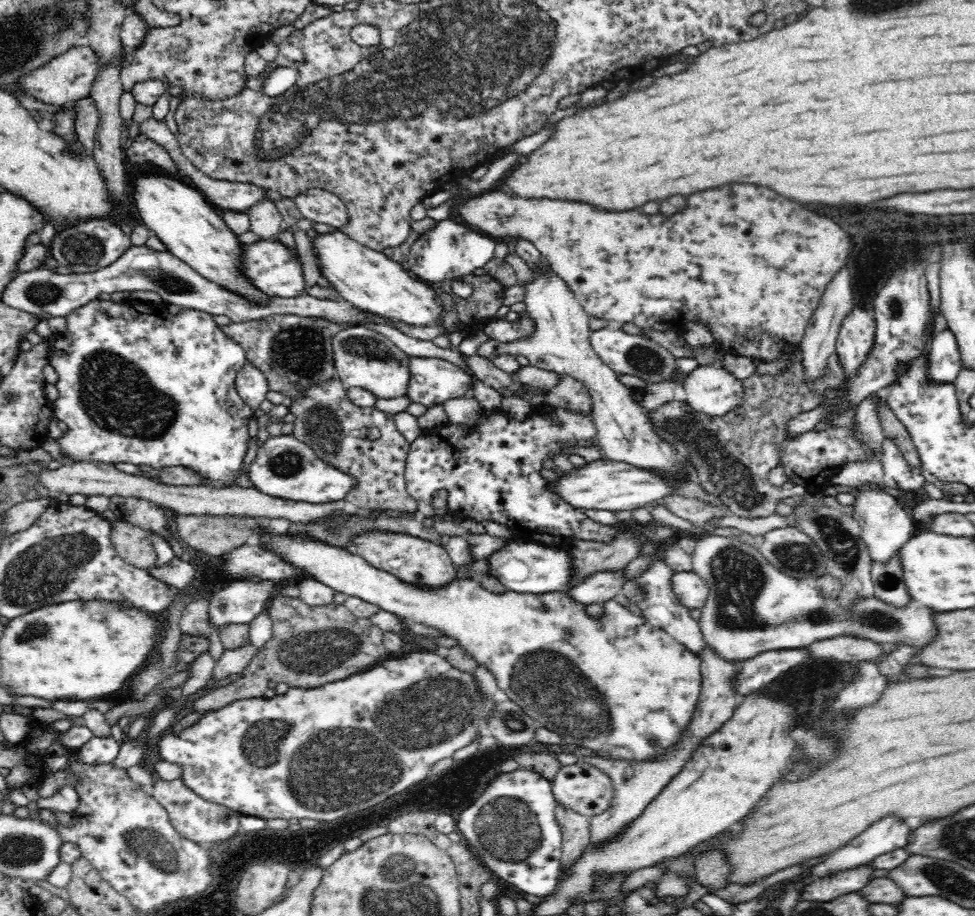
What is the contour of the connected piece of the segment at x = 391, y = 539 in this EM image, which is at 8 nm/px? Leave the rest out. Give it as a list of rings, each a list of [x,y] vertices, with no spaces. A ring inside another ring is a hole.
[[[372,530],[372,532],[356,533],[356,536],[352,536],[350,543],[356,547],[358,555],[370,562],[372,566],[390,572],[411,584],[440,588],[458,579],[454,571],[453,560],[447,551],[424,538],[386,530]]]

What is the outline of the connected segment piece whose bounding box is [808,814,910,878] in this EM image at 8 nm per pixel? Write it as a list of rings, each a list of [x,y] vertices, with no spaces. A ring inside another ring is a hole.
[[[896,814],[884,816],[876,820],[870,828],[866,828],[862,834],[852,838],[844,848],[836,850],[825,863],[812,867],[808,878],[872,863],[877,856],[902,848],[908,842],[908,832],[910,826],[904,818]]]

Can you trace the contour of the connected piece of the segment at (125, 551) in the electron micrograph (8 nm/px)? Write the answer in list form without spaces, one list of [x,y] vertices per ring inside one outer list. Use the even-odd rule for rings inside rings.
[[[130,522],[112,525],[111,542],[121,559],[132,566],[153,570],[156,562],[154,544],[149,533]]]

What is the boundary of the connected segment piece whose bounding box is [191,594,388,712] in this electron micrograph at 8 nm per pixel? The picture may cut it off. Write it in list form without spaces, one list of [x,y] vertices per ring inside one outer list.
[[[275,594],[268,602],[268,607],[269,613],[272,615],[272,621],[274,621],[270,640],[244,668],[243,677],[225,686],[215,688],[209,694],[196,698],[191,707],[196,712],[215,711],[235,700],[264,697],[264,692],[268,690],[268,684],[272,680],[279,683],[286,682],[294,688],[318,688],[330,682],[360,674],[360,672],[366,671],[388,658],[384,642],[384,631],[372,623],[370,619],[357,617],[352,611],[348,610],[344,603],[332,602],[324,606],[310,606],[300,597],[283,597]]]

